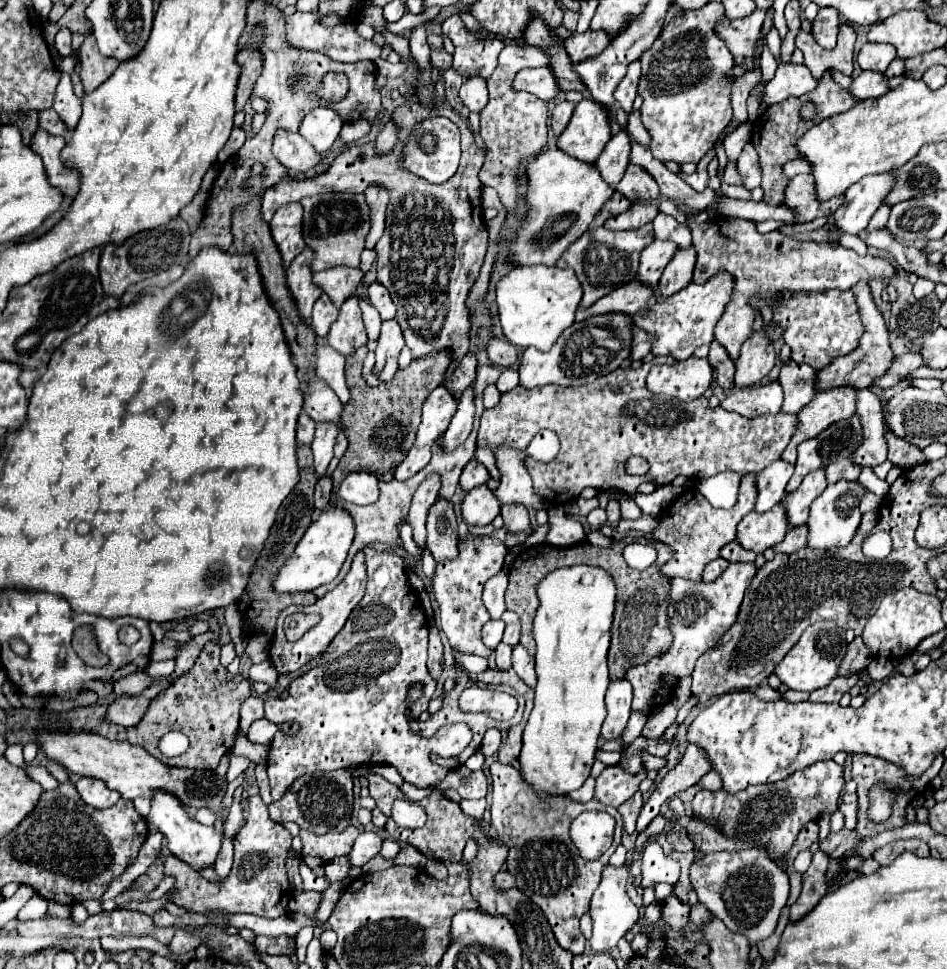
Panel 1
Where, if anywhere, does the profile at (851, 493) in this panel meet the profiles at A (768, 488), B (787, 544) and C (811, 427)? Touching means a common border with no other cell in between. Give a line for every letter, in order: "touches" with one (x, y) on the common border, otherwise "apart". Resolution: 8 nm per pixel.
A: apart
B: touches (807, 533)
C: apart

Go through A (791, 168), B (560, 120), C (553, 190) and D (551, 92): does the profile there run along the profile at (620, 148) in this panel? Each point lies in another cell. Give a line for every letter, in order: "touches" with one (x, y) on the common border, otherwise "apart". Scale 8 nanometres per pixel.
A: apart
B: apart
C: touches (602, 177)
D: apart

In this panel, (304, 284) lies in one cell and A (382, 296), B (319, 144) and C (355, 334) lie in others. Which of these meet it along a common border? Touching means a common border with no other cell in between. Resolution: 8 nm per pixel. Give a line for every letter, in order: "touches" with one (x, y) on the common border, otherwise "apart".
A: apart
B: apart
C: apart

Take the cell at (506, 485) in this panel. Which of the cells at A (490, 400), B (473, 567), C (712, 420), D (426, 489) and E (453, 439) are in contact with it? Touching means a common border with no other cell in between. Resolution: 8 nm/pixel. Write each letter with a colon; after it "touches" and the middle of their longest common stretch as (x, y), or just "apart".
A: apart
B: apart
C: touches (531, 480)
D: apart
E: apart

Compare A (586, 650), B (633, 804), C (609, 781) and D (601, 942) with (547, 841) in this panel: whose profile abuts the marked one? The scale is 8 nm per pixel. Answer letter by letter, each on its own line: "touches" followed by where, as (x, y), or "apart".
A: touches (535, 790)
B: touches (621, 817)
C: touches (603, 804)
D: touches (597, 885)

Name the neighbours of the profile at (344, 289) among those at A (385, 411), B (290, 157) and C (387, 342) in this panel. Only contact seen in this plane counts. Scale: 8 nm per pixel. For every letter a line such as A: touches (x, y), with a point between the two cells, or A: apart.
A: apart
B: apart
C: apart

